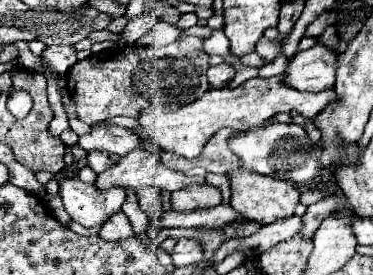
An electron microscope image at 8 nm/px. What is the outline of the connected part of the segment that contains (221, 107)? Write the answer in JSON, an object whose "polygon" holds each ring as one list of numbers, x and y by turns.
{"polygon":[[279,76,273,78,253,78,243,82,241,86,229,90,209,90,203,94,203,98,195,100,193,104,187,104,175,112,165,110,163,106,151,106,141,112,139,116,139,134,151,136,157,144,161,144,167,152,181,154,185,158,195,158,207,144,207,140,219,130,219,128,233,128,233,130,249,130,253,126,261,126,271,116,279,112,291,112,297,110,303,118,315,118,325,104,333,100,333,90,325,92,297,92,295,88,289,88,287,84,281,84]]}

